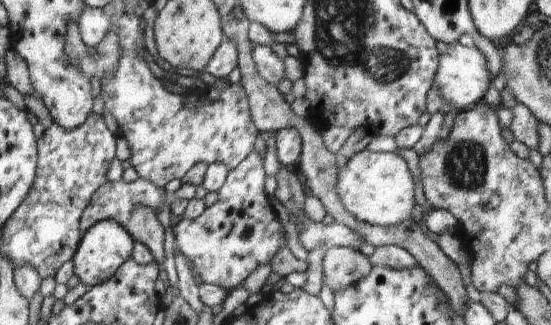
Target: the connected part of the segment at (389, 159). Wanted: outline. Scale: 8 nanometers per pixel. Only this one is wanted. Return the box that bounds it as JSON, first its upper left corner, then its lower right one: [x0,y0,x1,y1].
[336,149,416,227]

